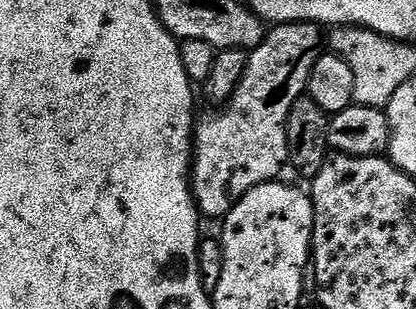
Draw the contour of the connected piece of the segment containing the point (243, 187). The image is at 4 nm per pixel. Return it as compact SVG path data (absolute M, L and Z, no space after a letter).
M283 23L274 26L258 47L248 56L245 76L229 101L220 108L214 119L205 119L196 124L193 140L193 166L191 182L193 199L197 210L206 220L224 220L231 209L251 189L264 183L272 183L289 163L289 142L287 141L287 117L291 105L306 94L315 61L323 53L322 28L316 23Z

